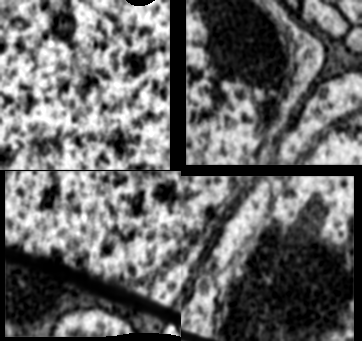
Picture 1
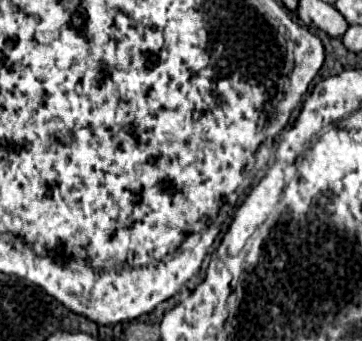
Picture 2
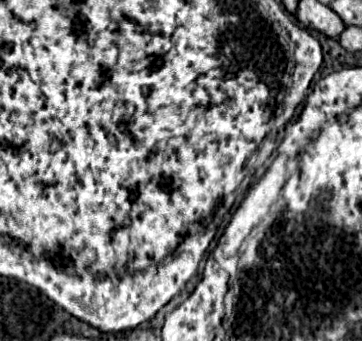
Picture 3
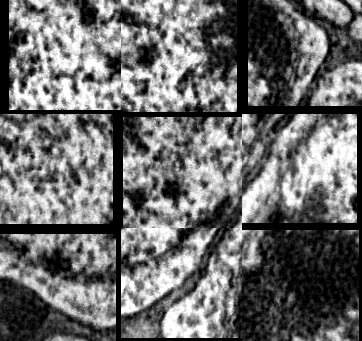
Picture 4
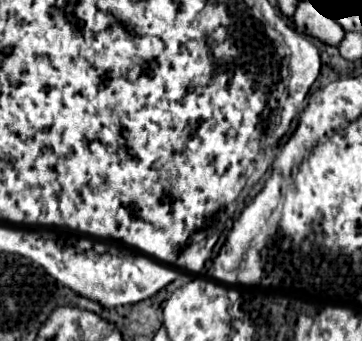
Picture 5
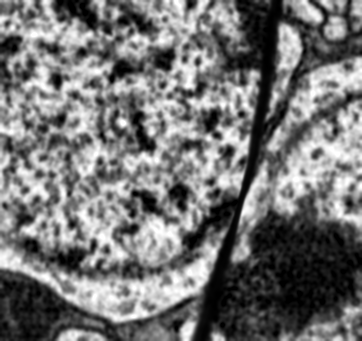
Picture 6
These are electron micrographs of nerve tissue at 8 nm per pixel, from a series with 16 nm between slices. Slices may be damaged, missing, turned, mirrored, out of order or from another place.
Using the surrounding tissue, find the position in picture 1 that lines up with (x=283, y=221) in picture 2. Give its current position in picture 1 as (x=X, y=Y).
(x=270, y=235)

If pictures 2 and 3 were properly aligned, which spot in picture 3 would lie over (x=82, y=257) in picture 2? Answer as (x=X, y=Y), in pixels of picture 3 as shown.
(x=81, y=260)

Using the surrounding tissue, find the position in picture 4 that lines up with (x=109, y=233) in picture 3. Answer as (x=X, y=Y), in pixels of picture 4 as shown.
(x=105, y=239)

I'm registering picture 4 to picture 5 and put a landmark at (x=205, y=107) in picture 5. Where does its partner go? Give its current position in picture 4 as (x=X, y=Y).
(x=202, y=96)

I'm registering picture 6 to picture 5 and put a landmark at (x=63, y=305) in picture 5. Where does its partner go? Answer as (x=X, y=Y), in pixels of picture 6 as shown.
(x=70, y=326)

